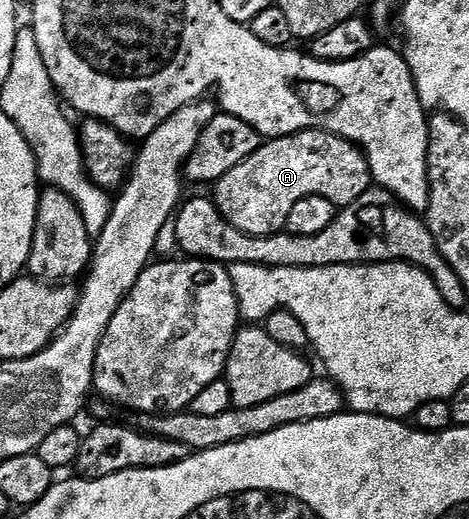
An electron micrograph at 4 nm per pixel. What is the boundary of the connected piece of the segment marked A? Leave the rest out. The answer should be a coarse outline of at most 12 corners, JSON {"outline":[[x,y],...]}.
{"outline":[[313,129],[261,142],[214,184],[234,229],[278,235],[302,197],[372,186],[356,144]]}

